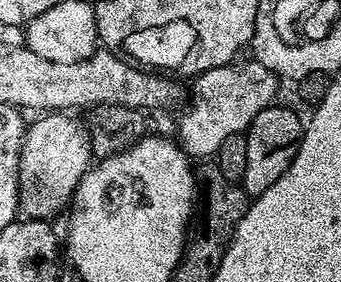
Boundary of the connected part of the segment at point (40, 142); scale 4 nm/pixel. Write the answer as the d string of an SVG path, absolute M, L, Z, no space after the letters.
M45 112L34 122L30 121L25 128L25 139L21 145L21 155L19 156L19 169L17 170L17 180L19 183L19 206L25 210L30 219L49 220L52 214L57 213L61 205L66 205L67 199L77 188L77 181L85 175L86 170L91 165L89 158L89 146L91 150L91 138L85 135L85 130L73 119L74 115L69 112Z

